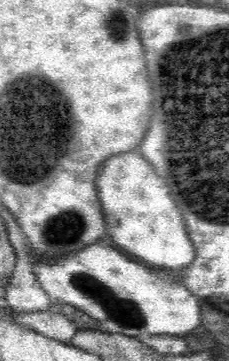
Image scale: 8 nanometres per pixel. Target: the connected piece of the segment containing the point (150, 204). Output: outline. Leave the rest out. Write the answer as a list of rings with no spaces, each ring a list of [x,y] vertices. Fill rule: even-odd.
[[[138,150],[122,152],[118,156],[110,156],[100,166],[100,172],[96,174],[96,191],[98,191],[98,199],[102,203],[102,213],[106,219],[106,232],[118,248],[128,252],[126,255],[132,254],[130,257],[136,261],[142,260],[142,262],[156,266],[156,268],[172,270],[169,272],[172,274],[184,271],[195,262],[197,256],[195,247],[192,245],[190,235],[186,231],[186,223],[184,223],[176,201],[170,194],[168,185],[161,176],[158,176],[152,164]]]

